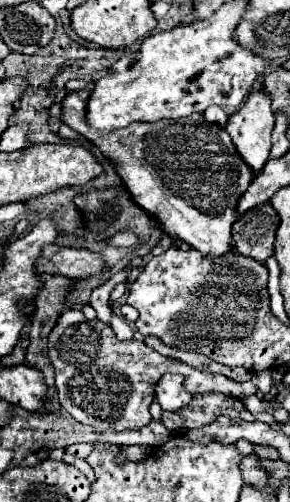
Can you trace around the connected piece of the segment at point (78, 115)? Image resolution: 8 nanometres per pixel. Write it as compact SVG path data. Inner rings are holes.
M78 90L78 92L68 94L62 100L62 116L60 118L64 124L68 124L72 130L76 130L78 134L82 134L86 140L90 140L92 144L96 144L102 150L102 154L114 164L116 172L124 180L132 200L142 210L146 210L146 214L150 214L162 226L162 232L168 234L170 238L178 238L210 258L214 258L216 254L228 252L232 248L230 246L230 230L238 218L238 212L236 212L238 200L246 192L246 188L250 186L250 182L254 180L256 174L238 156L238 150L236 150L230 134L226 132L226 128L206 122L204 114L194 114L194 116L188 116L182 120L160 120L154 124L134 122L126 128L120 128L118 132L98 132L98 130L90 128L84 120L86 100L88 100L88 90ZM122 136L126 136L132 142L130 148L120 146Z

